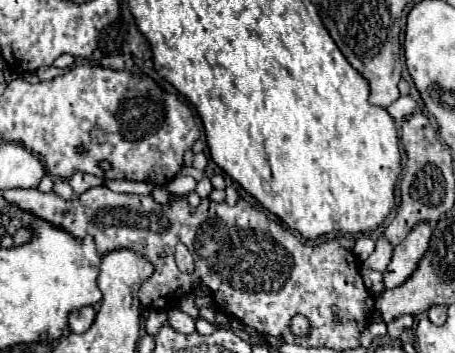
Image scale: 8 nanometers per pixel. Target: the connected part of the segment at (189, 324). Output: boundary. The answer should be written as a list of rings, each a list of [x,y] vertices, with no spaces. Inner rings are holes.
[[[173,309],[169,311],[169,325],[179,333],[193,333],[195,331],[195,319],[191,319],[187,313]]]

